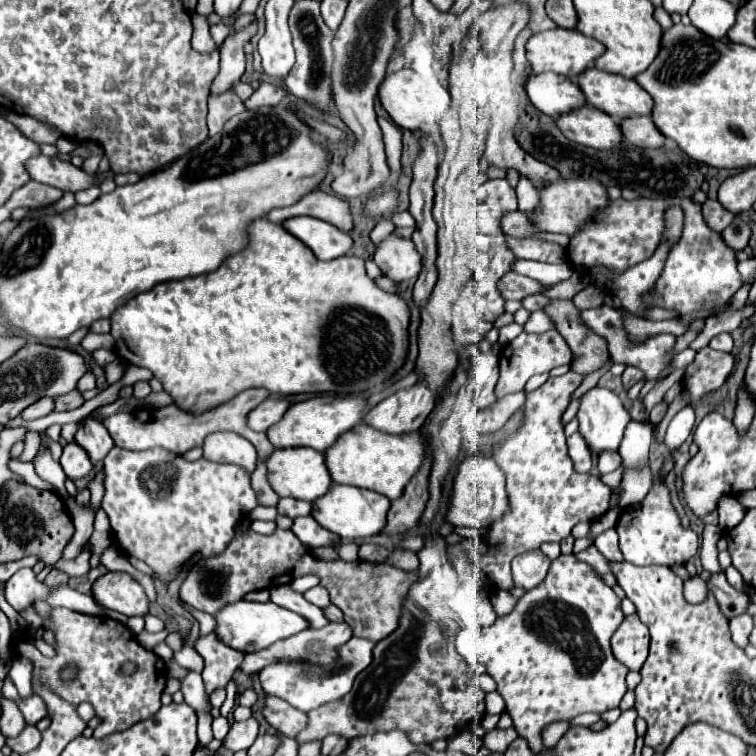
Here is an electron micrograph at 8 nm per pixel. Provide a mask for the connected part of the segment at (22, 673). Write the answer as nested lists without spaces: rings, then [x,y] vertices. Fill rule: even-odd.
[[[16,656],[14,662],[12,662],[12,668],[10,668],[8,676],[10,676],[12,682],[16,684],[20,698],[34,696],[34,692],[32,692],[32,682],[30,682],[30,680],[32,680],[32,664],[30,664],[28,658]]]

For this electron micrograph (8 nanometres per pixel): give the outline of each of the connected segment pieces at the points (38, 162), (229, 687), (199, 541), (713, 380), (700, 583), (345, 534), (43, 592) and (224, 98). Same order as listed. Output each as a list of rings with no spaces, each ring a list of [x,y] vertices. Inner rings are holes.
[[[48,156],[30,158],[26,162],[26,170],[32,180],[72,194],[100,184],[96,174],[86,174],[82,172],[82,168],[76,168],[70,162],[62,162],[58,158],[48,158]]]
[[[230,680],[230,684],[226,684],[226,702],[224,702],[222,708],[220,708],[222,716],[228,716],[228,712],[234,708],[236,696],[238,696],[238,686],[236,686],[234,680]]]
[[[112,448],[104,466],[106,492],[102,498],[102,510],[108,514],[114,542],[120,546],[120,550],[124,550],[126,556],[144,560],[166,584],[184,572],[194,554],[216,556],[218,552],[224,552],[226,544],[230,544],[234,538],[234,528],[250,510],[258,506],[256,494],[250,486],[250,476],[234,464],[216,464],[204,458],[188,462],[182,456],[162,448],[142,452]]]
[[[702,348],[696,352],[694,362],[686,368],[684,386],[690,390],[692,400],[702,394],[720,388],[734,368],[734,356],[728,352],[718,352],[712,348]]]
[[[694,576],[692,580],[684,582],[684,598],[690,604],[698,604],[706,598],[706,582],[700,576]]]
[[[332,484],[326,496],[320,496],[312,504],[312,518],[318,520],[320,526],[338,534],[340,538],[368,538],[378,534],[386,526],[386,512],[390,508],[390,500],[372,490],[360,490],[354,486],[338,486]]]
[[[32,568],[18,570],[6,584],[4,596],[18,612],[26,610],[38,600],[46,600],[50,596],[50,588],[46,582],[38,582]]]
[[[230,88],[222,94],[210,94],[208,98],[208,130],[210,136],[218,134],[222,130],[222,126],[236,114],[244,112],[244,104],[242,100],[236,96],[236,92]]]

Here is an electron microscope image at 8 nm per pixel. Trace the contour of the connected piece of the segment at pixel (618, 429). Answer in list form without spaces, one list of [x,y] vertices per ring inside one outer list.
[[[592,388],[582,396],[578,420],[580,420],[580,434],[584,436],[588,450],[600,456],[602,452],[618,452],[624,428],[632,418],[614,392],[610,392],[608,388]]]

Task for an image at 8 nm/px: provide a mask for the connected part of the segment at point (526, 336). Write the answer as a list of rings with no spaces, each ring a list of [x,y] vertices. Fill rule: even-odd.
[[[522,332],[518,338],[514,338],[510,344],[502,346],[500,350],[500,380],[496,386],[496,396],[506,396],[518,390],[524,390],[524,384],[528,382],[530,376],[534,374],[544,374],[552,368],[556,368],[558,364],[570,364],[572,360],[572,352],[566,344],[566,340],[556,332],[542,332],[542,334],[530,334],[530,332]]]

